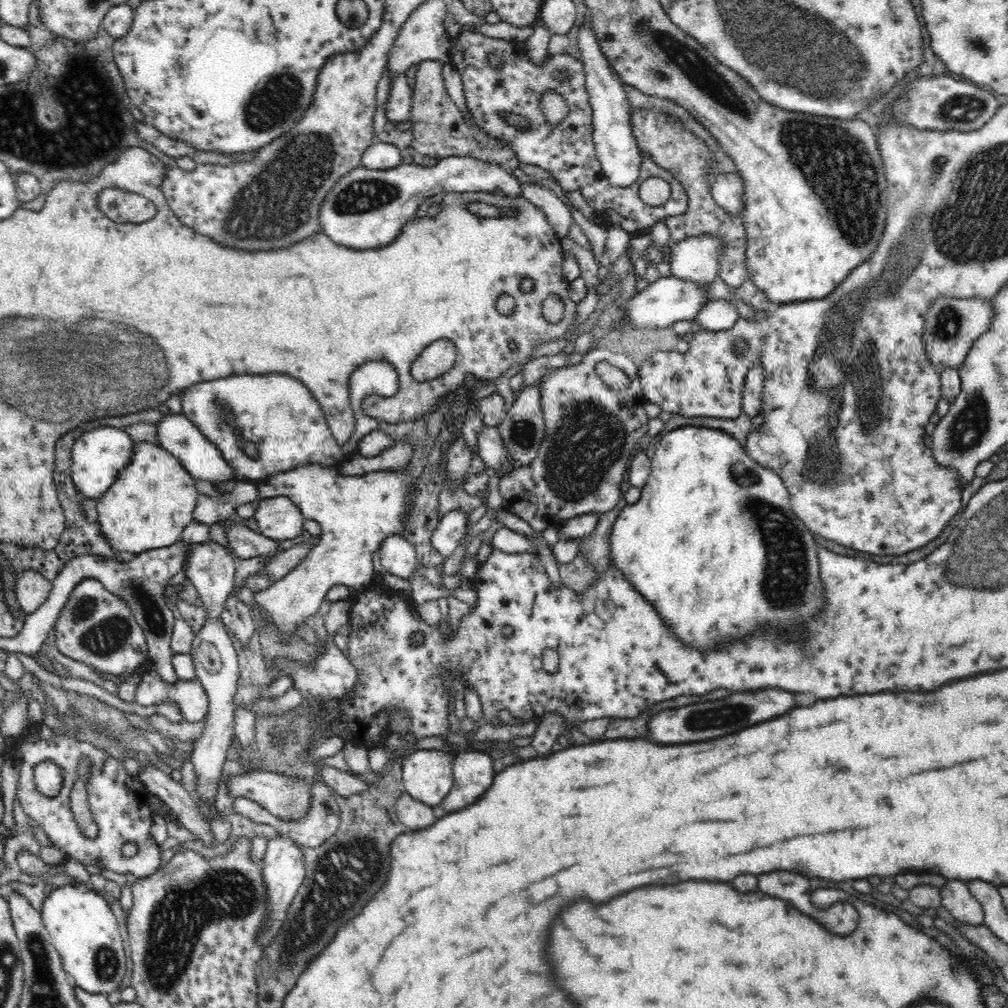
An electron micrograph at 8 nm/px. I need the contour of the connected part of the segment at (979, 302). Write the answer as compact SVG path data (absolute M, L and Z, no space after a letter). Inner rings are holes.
M940 297L932 300L932 306L928 306L926 318L924 318L924 332L922 341L924 349L928 355L928 361L934 365L936 370L944 367L958 369L964 362L972 342L990 328L994 313L992 313L992 303L989 298L978 299L957 299L950 297Z

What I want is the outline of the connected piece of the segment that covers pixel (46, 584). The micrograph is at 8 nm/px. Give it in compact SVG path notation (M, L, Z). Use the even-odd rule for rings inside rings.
M16 566L15 594L24 614L32 615L50 595L51 583L37 570Z

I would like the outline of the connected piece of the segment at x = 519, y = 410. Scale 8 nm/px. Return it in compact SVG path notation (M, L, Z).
M538 384L522 387L515 402L496 426L500 433L500 439L504 443L504 451L508 453L510 467L518 468L529 465L536 458L538 448L542 444L544 419L542 419L542 411L540 411L540 389L538 388Z

